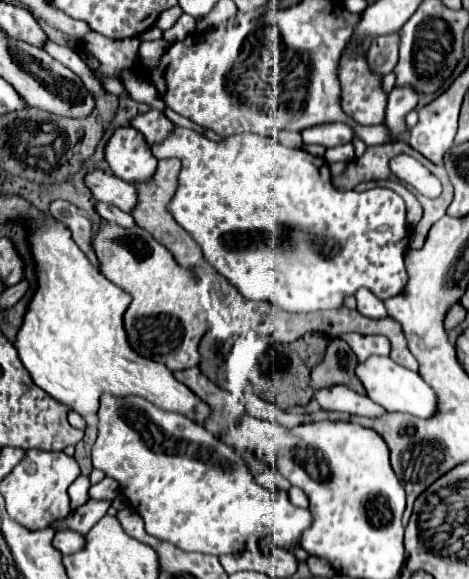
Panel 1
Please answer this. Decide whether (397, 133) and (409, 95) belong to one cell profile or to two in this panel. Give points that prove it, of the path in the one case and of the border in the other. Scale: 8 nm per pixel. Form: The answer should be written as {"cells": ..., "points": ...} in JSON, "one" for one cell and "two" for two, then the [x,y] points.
{"cells":"one","points":[[396,127]]}

